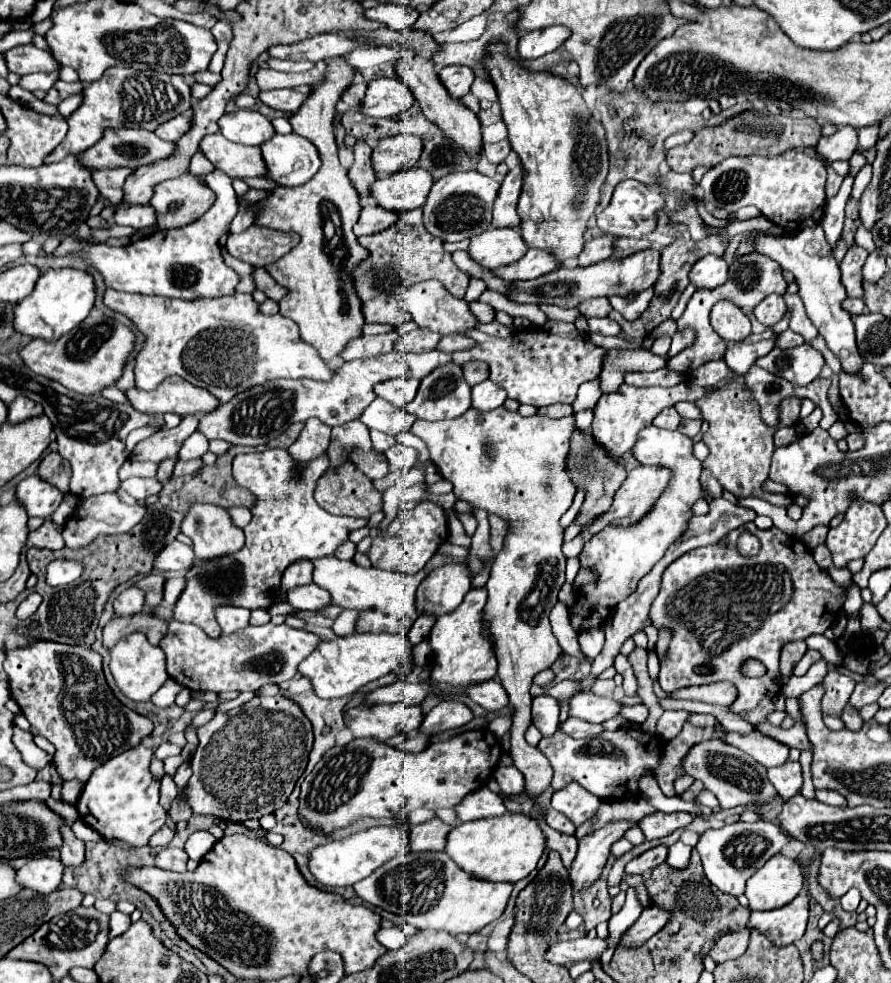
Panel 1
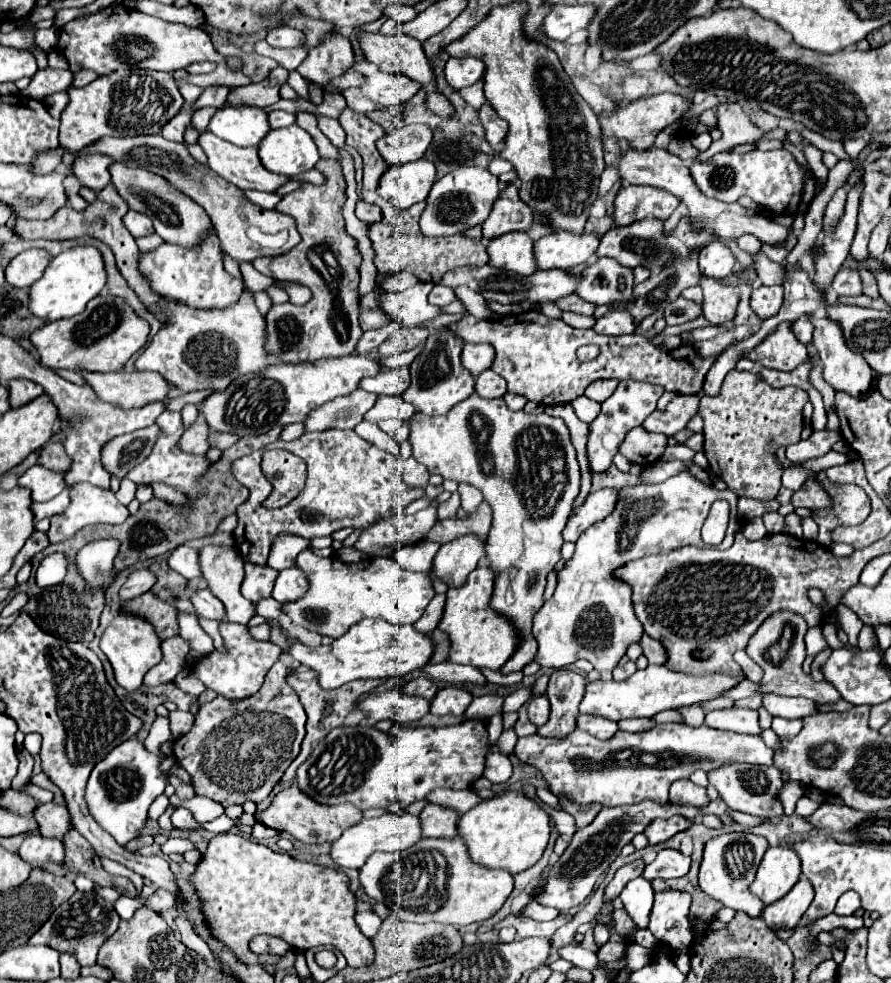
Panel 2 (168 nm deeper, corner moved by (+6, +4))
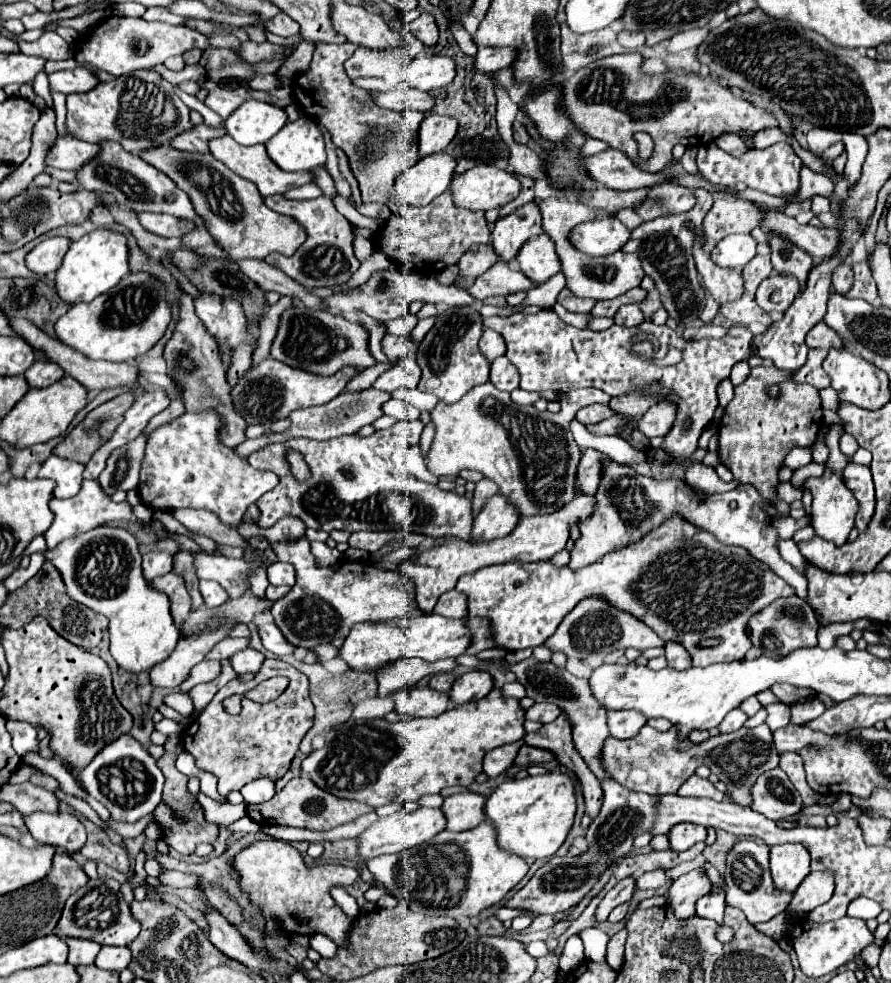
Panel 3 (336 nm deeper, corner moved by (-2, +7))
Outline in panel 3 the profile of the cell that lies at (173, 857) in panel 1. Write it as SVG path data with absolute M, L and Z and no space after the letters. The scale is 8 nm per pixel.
M168 734L168 740L164 744L164 754L158 758L158 768L162 770L166 782L164 782L164 794L162 794L162 802L156 806L154 810L154 824L160 826L162 830L162 838L166 840L166 844L174 850L178 850L180 854L192 854L196 850L196 846L200 842L214 842L218 838L218 826L212 822L206 821L204 818L204 810L198 804L196 796L188 792L186 782L188 778L176 770L174 762L178 758L178 754L182 752L182 742L180 742L180 734Z

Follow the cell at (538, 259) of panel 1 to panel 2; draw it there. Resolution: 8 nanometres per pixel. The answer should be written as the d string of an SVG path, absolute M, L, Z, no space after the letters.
M550 233L534 241L538 269L570 269L588 261L596 251L596 237L586 233Z

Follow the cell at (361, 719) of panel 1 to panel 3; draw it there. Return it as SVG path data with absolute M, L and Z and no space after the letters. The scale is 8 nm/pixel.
M406 688L392 694L398 714L408 714L412 718L432 718L450 708L450 698L444 692L432 688Z

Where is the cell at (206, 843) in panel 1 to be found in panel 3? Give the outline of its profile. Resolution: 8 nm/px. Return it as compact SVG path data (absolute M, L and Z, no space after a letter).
M163 869L159 880L162 885L172 888L201 887L200 878L197 874L186 874L176 870Z

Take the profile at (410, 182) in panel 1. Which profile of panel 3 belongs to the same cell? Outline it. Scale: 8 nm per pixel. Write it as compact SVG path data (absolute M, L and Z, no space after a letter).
M436 152L420 158L396 180L398 198L410 206L426 206L448 190L456 168L456 158Z

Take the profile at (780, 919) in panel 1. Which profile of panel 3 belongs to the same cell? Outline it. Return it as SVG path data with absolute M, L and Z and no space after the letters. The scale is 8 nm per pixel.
M810 872L794 892L790 908L796 912L810 912L816 906L828 902L834 892L832 872Z

